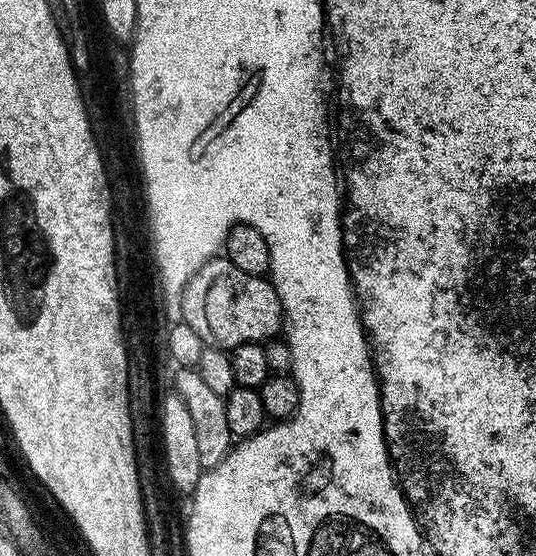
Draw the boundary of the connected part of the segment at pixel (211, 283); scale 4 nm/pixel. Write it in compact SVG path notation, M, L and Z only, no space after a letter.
M224 255L212 258L196 271L182 292L181 324L202 337L203 346L232 351L241 345L273 341L284 329L282 300L266 277L247 275Z

